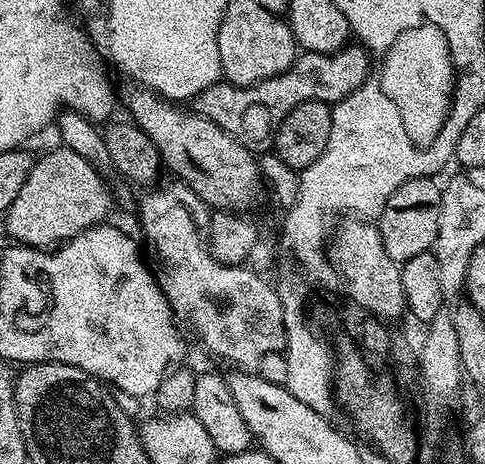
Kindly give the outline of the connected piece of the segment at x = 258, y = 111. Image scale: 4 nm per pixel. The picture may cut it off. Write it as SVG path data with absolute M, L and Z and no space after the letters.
M350 43L344 46L338 52L320 53L320 52L301 52L290 68L278 76L272 76L270 79L259 81L252 85L234 85L225 81L212 85L199 94L194 101L196 111L214 123L218 123L228 134L234 135L243 146L255 153L262 153L275 140L276 131L286 117L296 106L304 102L318 101L328 104L336 104L346 95L352 94L358 86L364 82L372 67L372 59L365 47L358 43Z

